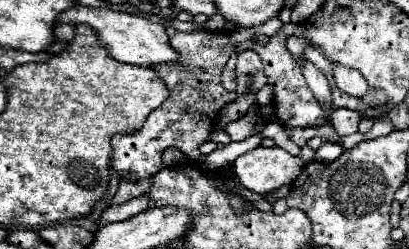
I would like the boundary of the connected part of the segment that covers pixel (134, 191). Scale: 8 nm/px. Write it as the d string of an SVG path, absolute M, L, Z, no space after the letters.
M146 178L138 184L133 184L122 180L119 184L119 189L112 199L112 205L119 205L121 203L125 203L139 195L143 195L143 193L147 193L153 183L153 178Z

